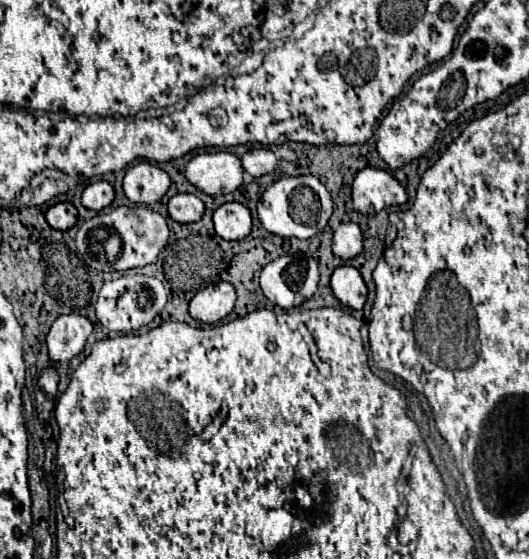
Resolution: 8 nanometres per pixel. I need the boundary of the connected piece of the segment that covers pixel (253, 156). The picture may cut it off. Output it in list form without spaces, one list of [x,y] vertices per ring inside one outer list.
[[[262,147],[262,149],[250,149],[244,157],[242,157],[242,167],[244,171],[248,171],[252,177],[262,177],[266,173],[272,173],[278,167],[278,159],[276,155]]]

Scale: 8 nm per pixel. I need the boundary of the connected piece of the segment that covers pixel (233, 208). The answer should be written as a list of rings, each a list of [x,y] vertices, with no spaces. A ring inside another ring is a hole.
[[[224,203],[214,211],[214,227],[222,239],[244,239],[252,231],[250,209],[242,203]]]

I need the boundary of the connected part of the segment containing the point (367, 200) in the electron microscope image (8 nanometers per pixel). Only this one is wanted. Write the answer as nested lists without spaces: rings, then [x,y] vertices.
[[[366,167],[356,175],[352,183],[352,201],[356,211],[374,215],[384,207],[406,203],[408,195],[392,173],[376,167]]]

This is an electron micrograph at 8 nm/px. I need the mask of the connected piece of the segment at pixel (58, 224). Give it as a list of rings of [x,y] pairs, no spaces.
[[[64,201],[64,203],[56,203],[54,207],[50,207],[46,211],[46,221],[50,227],[60,229],[60,231],[68,231],[70,227],[76,225],[78,221],[78,211],[72,203]]]

